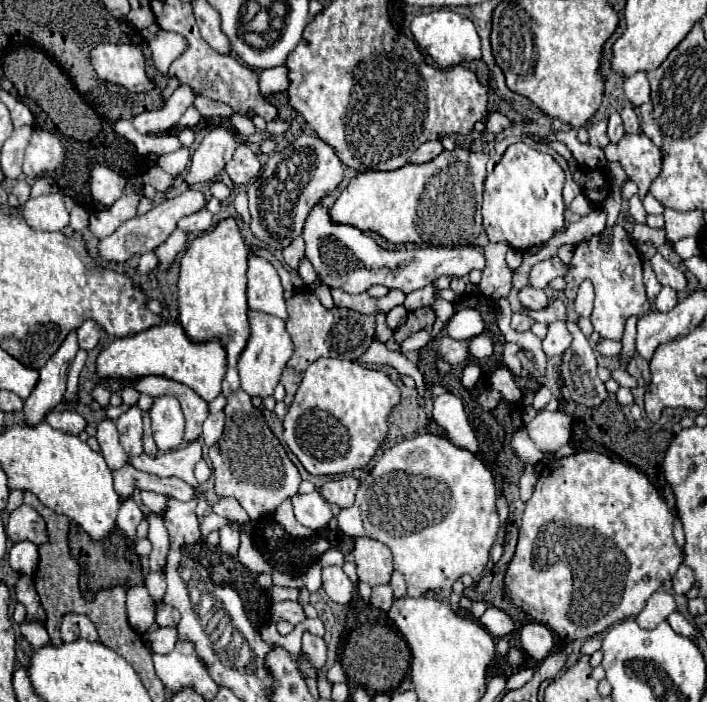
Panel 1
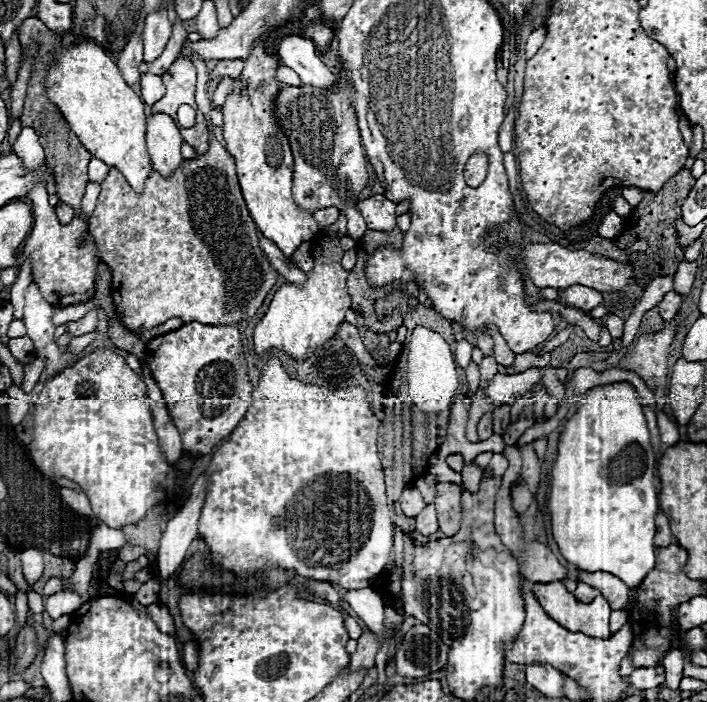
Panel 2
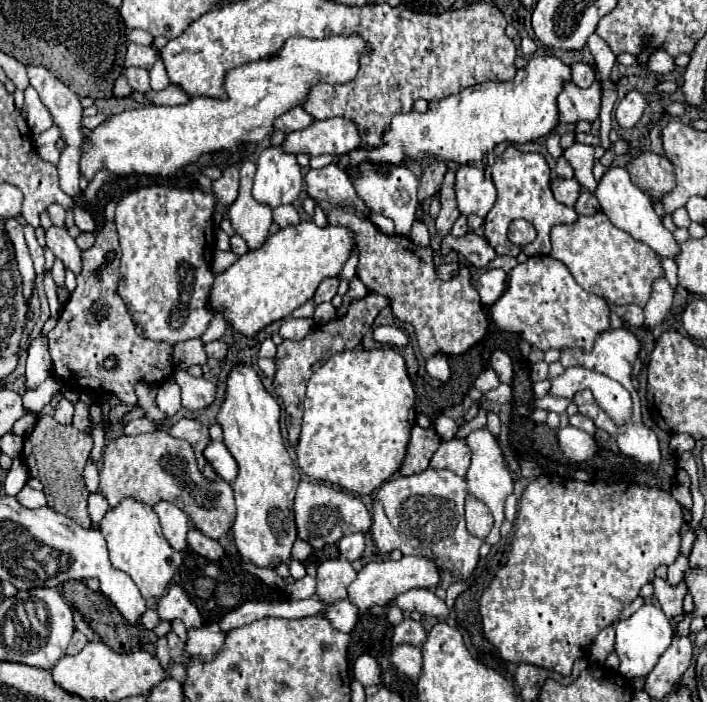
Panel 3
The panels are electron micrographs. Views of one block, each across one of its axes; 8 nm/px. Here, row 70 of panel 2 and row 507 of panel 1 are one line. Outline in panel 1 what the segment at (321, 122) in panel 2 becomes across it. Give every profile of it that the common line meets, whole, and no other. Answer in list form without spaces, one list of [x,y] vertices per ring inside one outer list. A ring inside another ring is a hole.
[[[344,476],[340,480],[332,480],[320,486],[320,494],[326,502],[338,506],[338,508],[348,508],[354,504],[358,480],[354,476]]]

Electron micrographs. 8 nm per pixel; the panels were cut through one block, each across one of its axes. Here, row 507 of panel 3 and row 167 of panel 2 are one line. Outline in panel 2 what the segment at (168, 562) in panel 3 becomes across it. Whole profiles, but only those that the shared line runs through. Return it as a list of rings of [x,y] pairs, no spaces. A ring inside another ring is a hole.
[[[92,40],[74,44],[74,46],[58,46],[54,50],[54,62],[46,74],[46,96],[48,100],[62,112],[66,122],[70,124],[72,132],[80,138],[84,148],[92,154],[104,160],[108,166],[118,168],[126,180],[140,192],[144,188],[144,180],[148,178],[148,172],[152,170],[150,156],[146,150],[146,116],[144,116],[144,104],[140,96],[124,82],[116,62],[106,54],[102,46],[98,46]]]

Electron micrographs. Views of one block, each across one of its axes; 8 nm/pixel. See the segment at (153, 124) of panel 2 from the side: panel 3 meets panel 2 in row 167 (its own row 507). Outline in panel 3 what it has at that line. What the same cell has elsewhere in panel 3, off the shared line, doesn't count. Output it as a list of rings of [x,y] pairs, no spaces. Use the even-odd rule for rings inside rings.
[[[166,500],[158,502],[154,506],[154,512],[160,518],[160,524],[162,524],[168,544],[174,550],[184,552],[186,550],[186,534],[188,534],[188,516],[178,506],[174,506],[172,502],[166,502]]]

